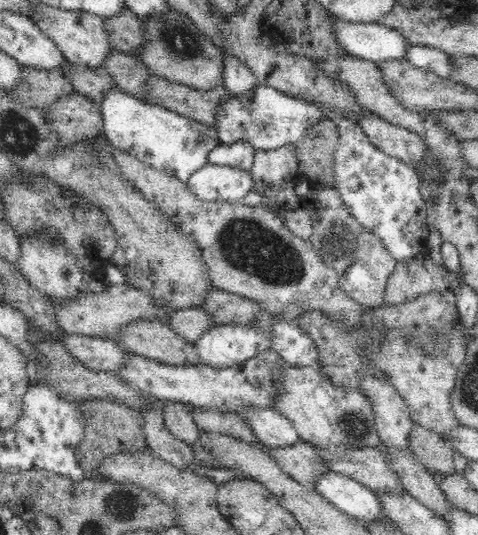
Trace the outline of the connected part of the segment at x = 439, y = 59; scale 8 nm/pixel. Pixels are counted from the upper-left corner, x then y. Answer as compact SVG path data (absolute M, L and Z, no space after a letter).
M410 45L407 47L405 59L411 66L445 79L451 75L451 58L435 47Z

